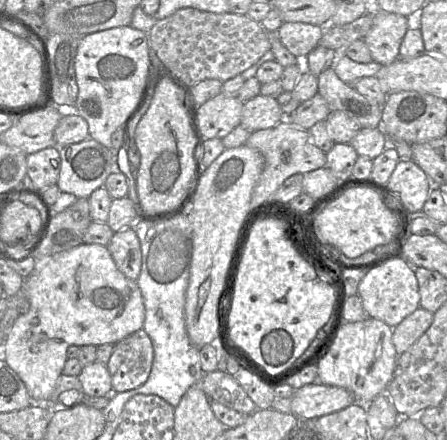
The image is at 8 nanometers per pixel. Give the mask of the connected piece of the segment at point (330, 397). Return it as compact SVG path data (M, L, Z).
M316 381L293 389L291 413L299 419L317 419L354 402L354 396L347 389Z

